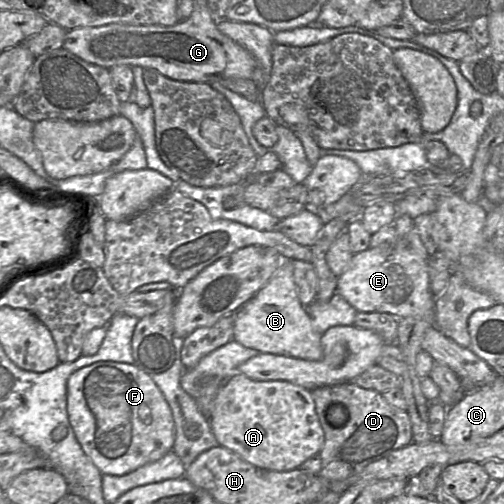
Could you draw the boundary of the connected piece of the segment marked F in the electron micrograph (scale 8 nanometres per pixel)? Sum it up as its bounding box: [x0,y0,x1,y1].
[66,361,173,475]

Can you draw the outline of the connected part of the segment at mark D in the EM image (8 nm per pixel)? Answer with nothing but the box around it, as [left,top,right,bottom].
[311,382,412,483]

